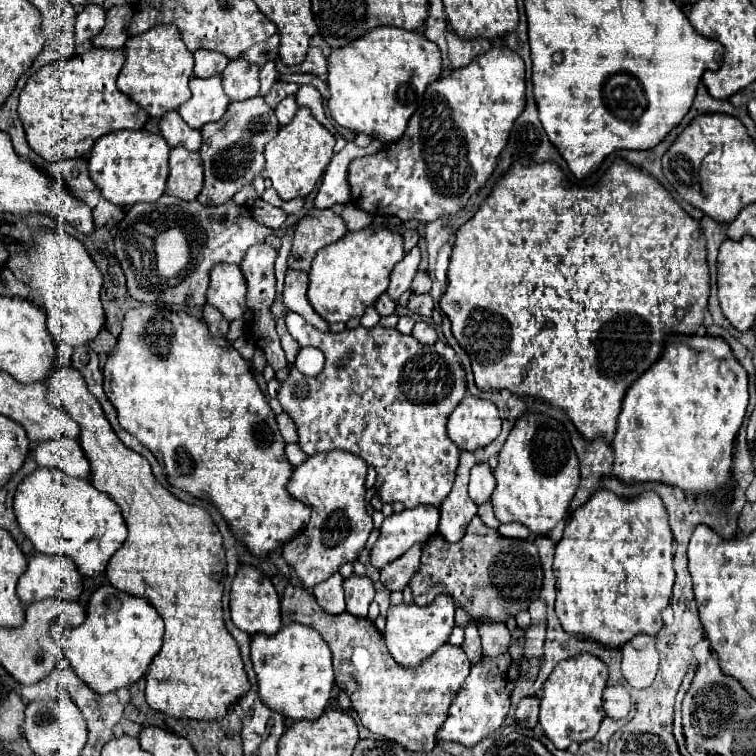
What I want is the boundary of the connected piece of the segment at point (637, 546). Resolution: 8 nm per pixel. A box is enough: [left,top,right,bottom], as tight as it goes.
[556,491,674,649]

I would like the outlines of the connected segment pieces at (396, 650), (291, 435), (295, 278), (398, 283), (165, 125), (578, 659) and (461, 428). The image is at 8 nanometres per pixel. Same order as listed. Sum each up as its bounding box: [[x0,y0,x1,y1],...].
[[384,595,454,667],[276,413,298,443],[282,269,328,331],[388,247,420,301],[160,111,202,151],[538,653,608,749],[448,397,500,451]]

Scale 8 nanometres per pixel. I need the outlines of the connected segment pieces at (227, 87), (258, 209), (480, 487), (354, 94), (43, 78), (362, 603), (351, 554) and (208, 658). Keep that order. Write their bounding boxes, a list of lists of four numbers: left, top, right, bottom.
[[224,59,260,101],[252,199,286,231],[470,463,496,505],[328,27,442,143],[18,47,148,161],[344,575,374,617],[284,449,372,587],[48,363,250,721]]

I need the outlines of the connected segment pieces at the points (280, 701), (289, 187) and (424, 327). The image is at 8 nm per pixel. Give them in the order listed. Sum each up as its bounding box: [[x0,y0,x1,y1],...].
[[250,623,334,721],[264,107,336,201],[412,321,438,343]]

